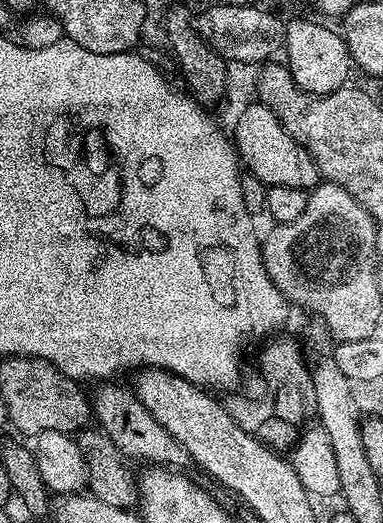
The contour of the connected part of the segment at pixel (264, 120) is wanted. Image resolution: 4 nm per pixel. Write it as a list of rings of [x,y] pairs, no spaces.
[[[252,102],[233,124],[233,147],[248,173],[268,186],[297,186],[312,189],[320,183],[321,177],[313,158],[277,122],[277,114],[269,106]]]

